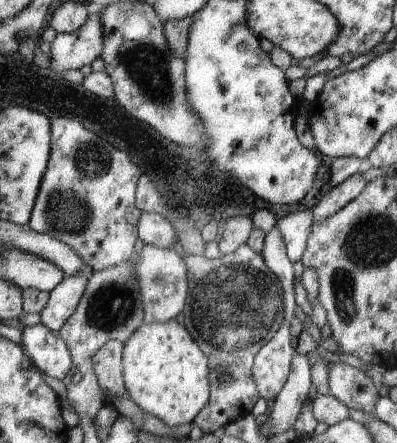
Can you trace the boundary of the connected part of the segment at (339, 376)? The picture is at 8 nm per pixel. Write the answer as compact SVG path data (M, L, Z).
M335 363L328 378L329 394L334 396L339 402L345 404L346 407L355 410L363 410L367 414L372 415L375 403L380 399L378 385L375 384L361 369L352 367L345 363Z

